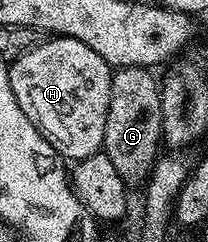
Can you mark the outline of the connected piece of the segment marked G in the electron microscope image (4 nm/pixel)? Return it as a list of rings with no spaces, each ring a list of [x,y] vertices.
[[[117,68],[110,80],[108,116],[103,151],[127,186],[143,184],[150,176],[161,144],[162,110],[159,80],[149,68]]]

